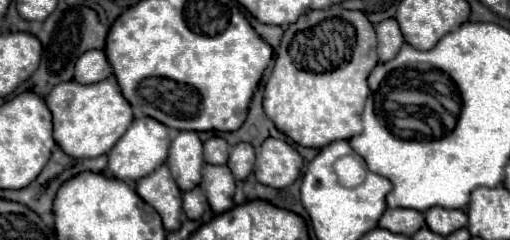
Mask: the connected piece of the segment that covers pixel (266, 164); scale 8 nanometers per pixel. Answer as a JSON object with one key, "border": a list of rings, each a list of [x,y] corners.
{"border":[[[267,138],[257,152],[255,176],[265,186],[273,188],[291,186],[299,178],[301,168],[303,158],[293,146],[289,146],[283,140]]]}

